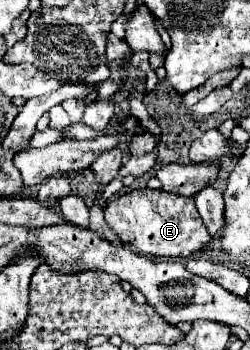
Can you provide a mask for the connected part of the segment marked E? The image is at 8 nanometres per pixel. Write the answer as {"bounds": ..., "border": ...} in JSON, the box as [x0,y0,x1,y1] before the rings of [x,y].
{"bounds":[105,188,211,258],"border":[[[137,188],[117,196],[115,200],[107,202],[105,220],[121,238],[121,242],[129,244],[141,254],[185,258],[211,244],[211,234],[197,212],[195,200],[183,198],[181,194],[167,194],[165,190]]]}

